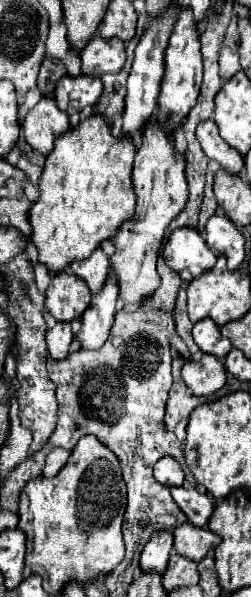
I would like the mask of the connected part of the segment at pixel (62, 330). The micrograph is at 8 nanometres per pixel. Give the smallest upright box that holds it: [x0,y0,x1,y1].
[46,323,74,359]

